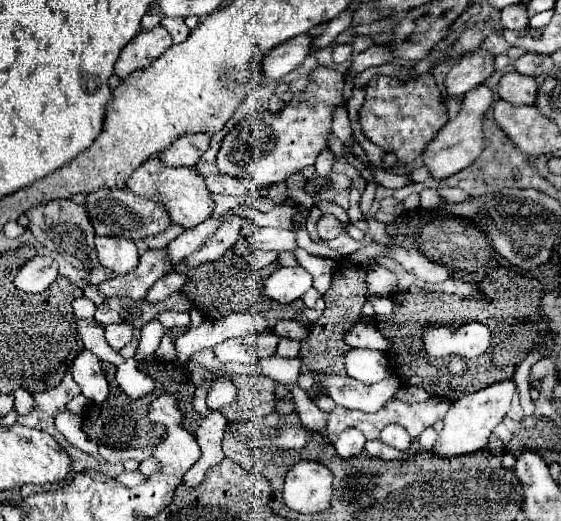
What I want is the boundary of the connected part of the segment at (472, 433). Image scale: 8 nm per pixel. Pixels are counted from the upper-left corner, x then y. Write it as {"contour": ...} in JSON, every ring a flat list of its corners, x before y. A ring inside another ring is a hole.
{"contour":[[510,379,510,381,494,383,494,385,486,387,486,389,480,389,476,393,464,395,458,401,454,401,450,411,444,417,444,427,438,433,438,439,436,439,436,443,434,443,430,453,434,457,438,457,438,459,448,459,448,457,456,457,456,455,482,451,488,445,488,437,490,437,492,429,508,413,514,391,516,391,516,381]]}

